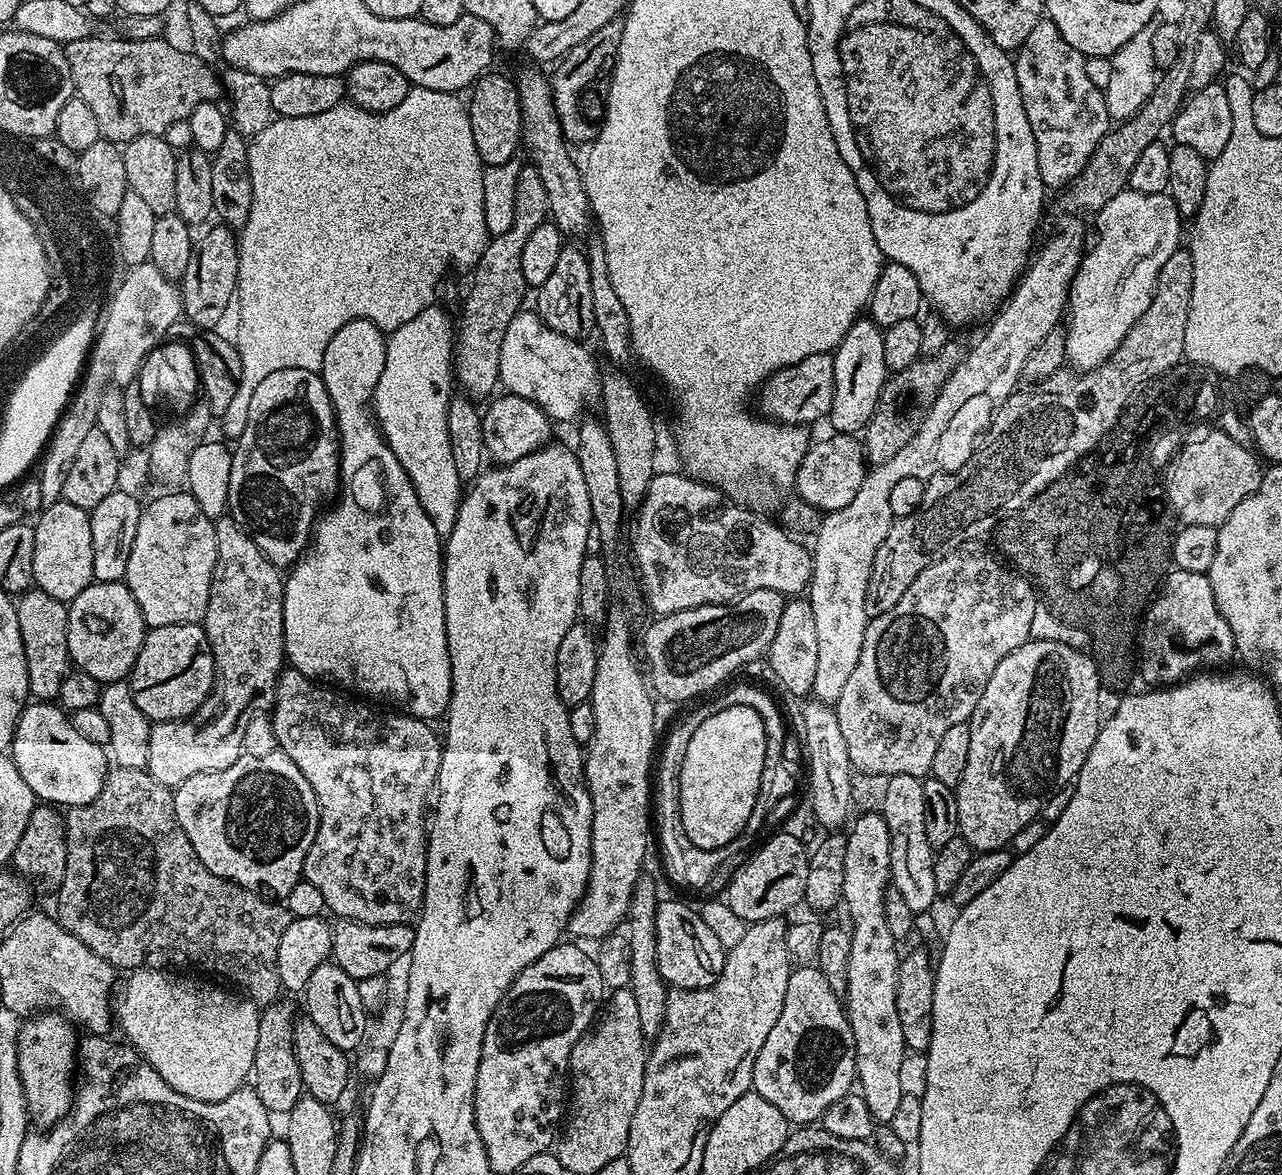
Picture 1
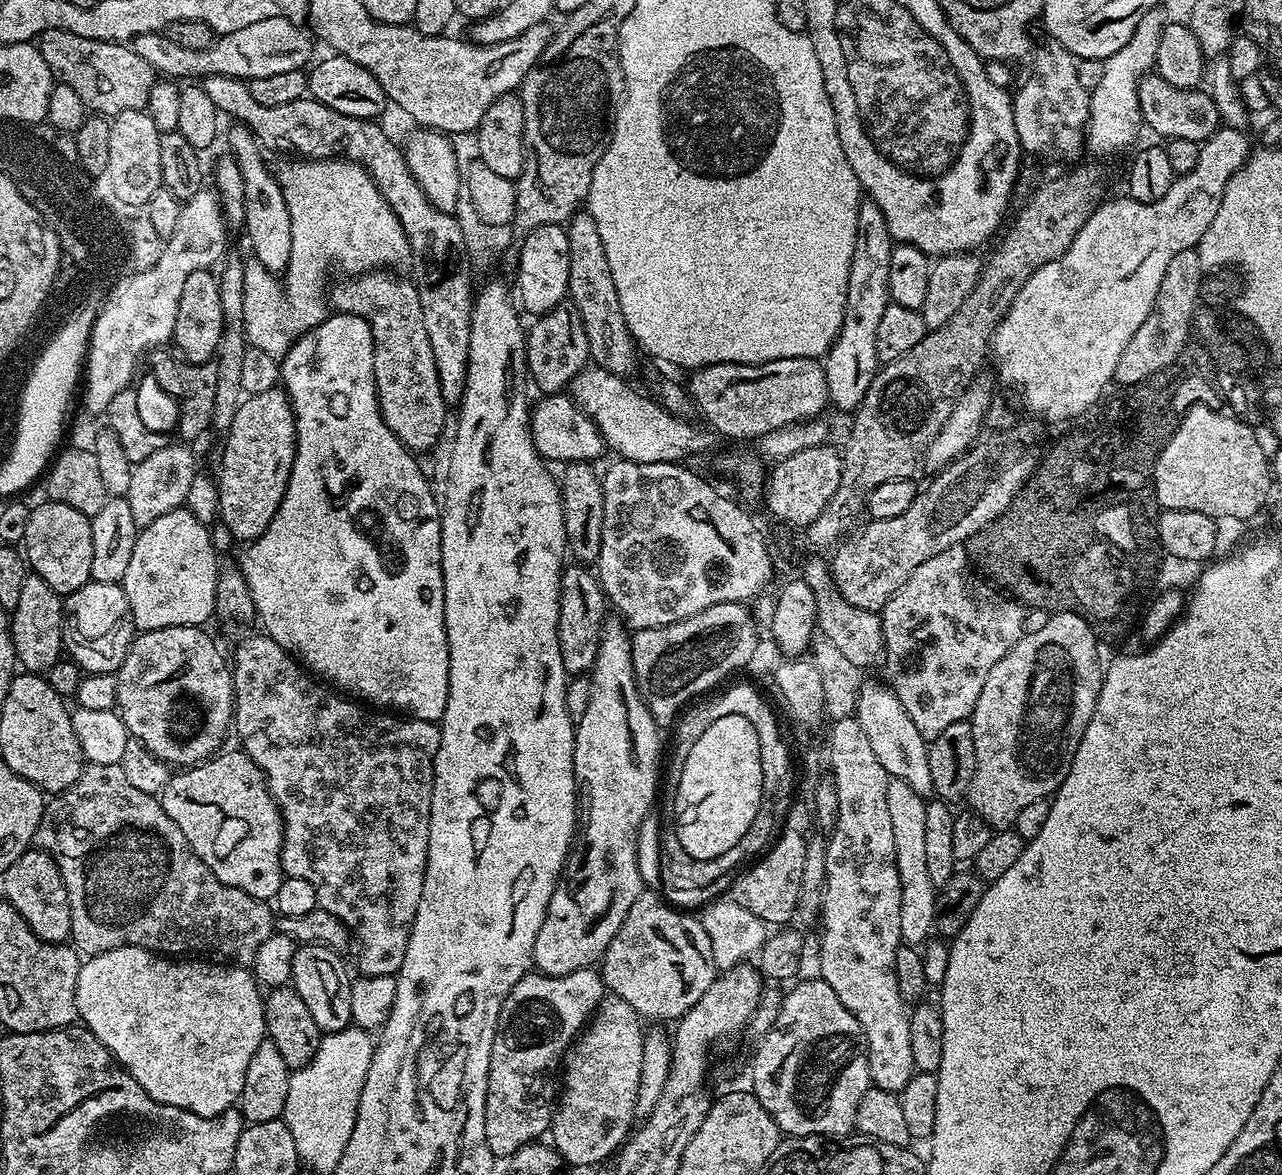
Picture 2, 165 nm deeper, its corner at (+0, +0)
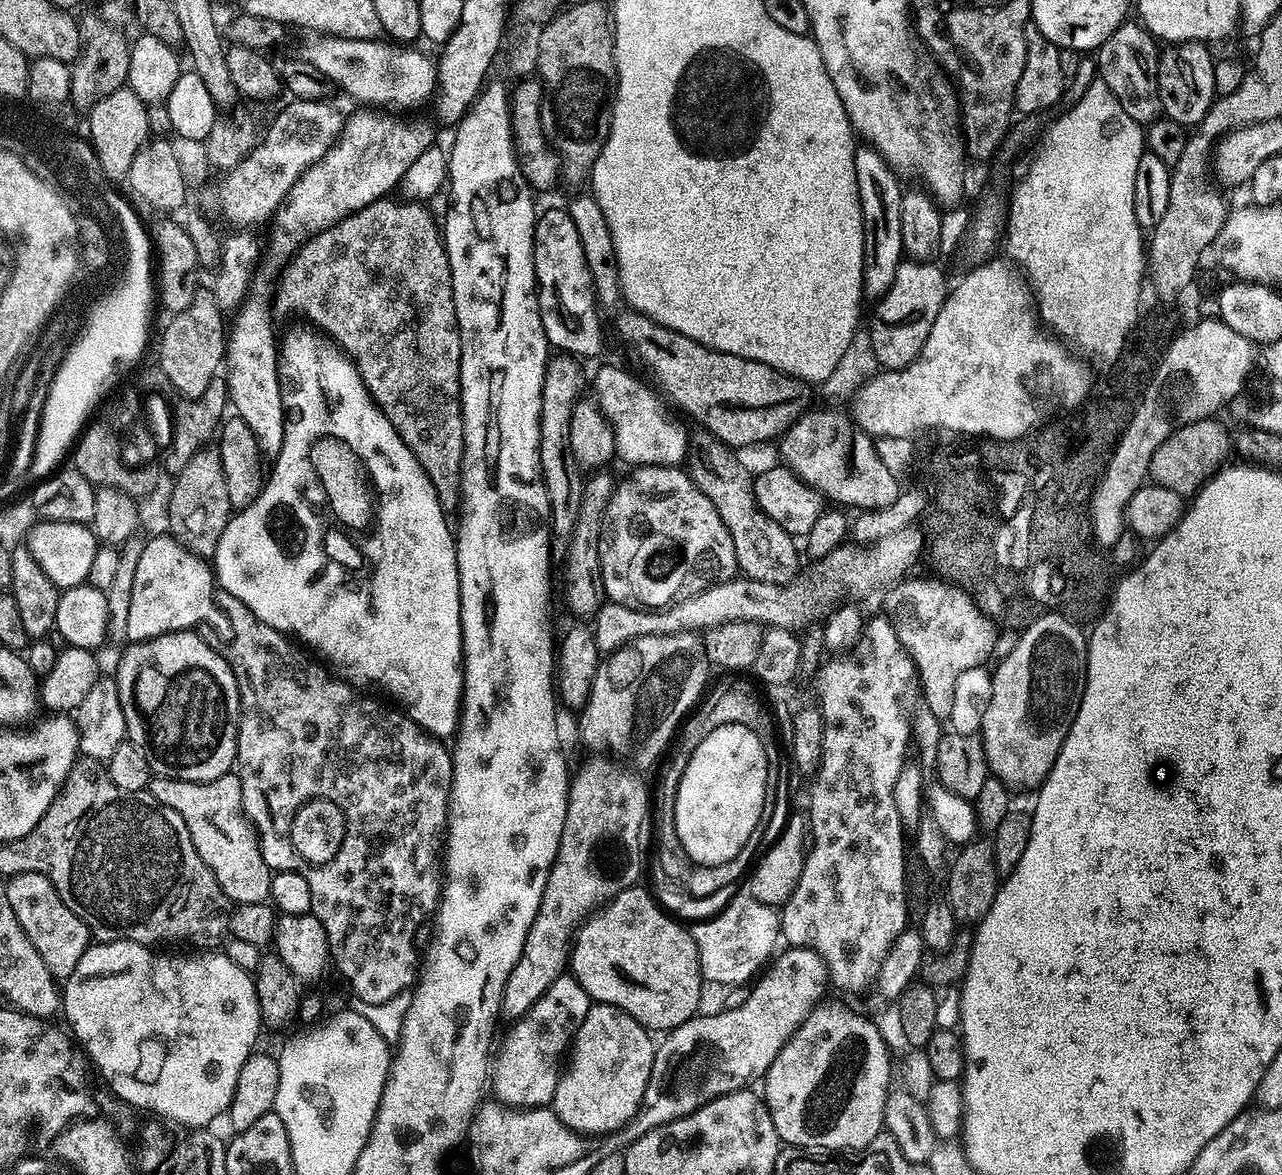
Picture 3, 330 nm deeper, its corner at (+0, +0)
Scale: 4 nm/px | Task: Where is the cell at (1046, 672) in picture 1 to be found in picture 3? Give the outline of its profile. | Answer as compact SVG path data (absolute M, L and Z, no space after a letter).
M1066 616L1064 618L1042 620L1040 624L1036 624L1035 628L1032 628L1030 632L1021 631L1020 637L1018 638L1018 646L1014 646L1014 650L1010 650L1010 654L1006 654L1006 658L999 661L999 663L995 665L997 668L994 668L992 672L993 693L990 697L990 704L986 707L985 716L982 718L978 735L984 742L984 753L986 754L989 773L991 773L995 779L1002 781L1003 784L1007 784L1009 789L1039 789L1044 779L1050 774L1050 770L1054 766L1054 762L1058 758L1058 754L1062 750L1066 738L1070 734L1070 726L1078 714L1084 687L1088 681L1088 642L1085 633L1080 633L1078 625L1080 624L1073 622Z

